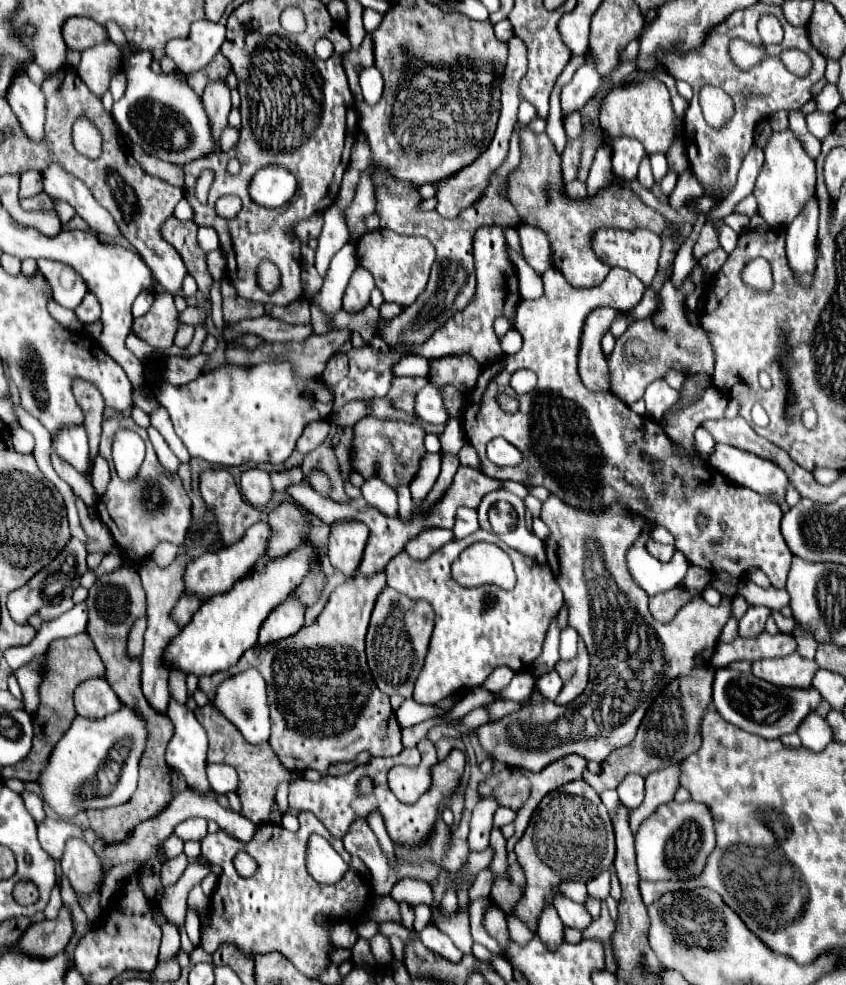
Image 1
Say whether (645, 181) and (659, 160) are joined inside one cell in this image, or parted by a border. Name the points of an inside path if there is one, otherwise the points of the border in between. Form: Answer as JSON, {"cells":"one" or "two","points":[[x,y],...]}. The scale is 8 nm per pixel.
{"cells":"two","points":[[649,156],[653,176],[655,179],[655,184],[657,186]]}

